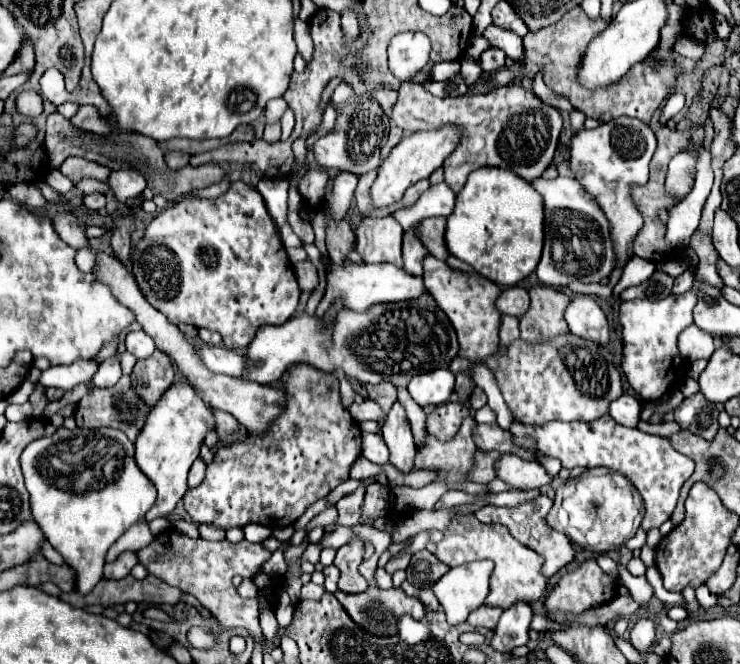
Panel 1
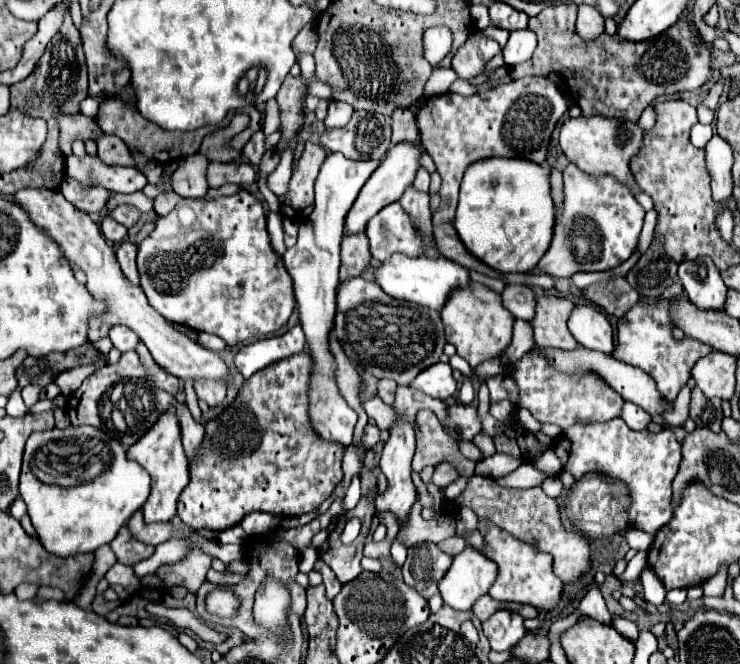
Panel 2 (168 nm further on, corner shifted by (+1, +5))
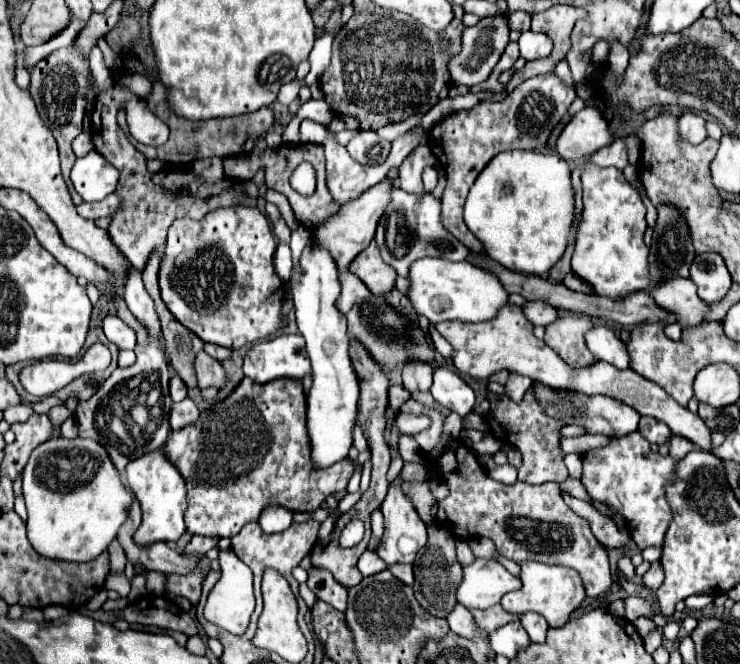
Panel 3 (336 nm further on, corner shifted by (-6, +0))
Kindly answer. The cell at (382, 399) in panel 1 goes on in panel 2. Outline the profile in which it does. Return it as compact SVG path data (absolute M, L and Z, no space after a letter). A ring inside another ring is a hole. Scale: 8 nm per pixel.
M380 379L378 381L378 397L386 403L386 405L392 405L394 401L394 391L396 391L396 383L390 381L390 379Z

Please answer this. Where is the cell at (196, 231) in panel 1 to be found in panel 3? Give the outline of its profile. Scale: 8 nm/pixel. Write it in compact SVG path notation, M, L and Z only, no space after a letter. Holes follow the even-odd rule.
M229 206L209 212L203 220L175 220L169 228L165 260L161 262L159 286L161 296L173 316L203 342L239 350L245 344L273 336L277 330L287 326L287 318L281 318L281 304L285 286L275 274L273 254L277 238L271 234L269 220L257 210L247 206Z

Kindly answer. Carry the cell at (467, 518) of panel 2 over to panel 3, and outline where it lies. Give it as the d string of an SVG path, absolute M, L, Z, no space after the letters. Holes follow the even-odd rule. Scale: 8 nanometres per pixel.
M477 558L471 566L465 566L463 572L465 578L457 588L457 600L465 608L489 608L499 604L507 592L521 588L521 580L495 560Z

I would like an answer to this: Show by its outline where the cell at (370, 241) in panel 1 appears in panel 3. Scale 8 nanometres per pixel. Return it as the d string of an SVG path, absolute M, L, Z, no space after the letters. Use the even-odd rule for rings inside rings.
M393 182L391 202L387 204L379 224L377 224L377 246L381 250L381 256L387 264L391 264L399 276L409 276L409 264L413 260L431 256L431 258L445 258L451 262L461 262L467 258L469 248L461 244L443 224L441 224L441 200L435 198L431 192L425 192L423 196L411 196L409 192L397 188L397 182Z

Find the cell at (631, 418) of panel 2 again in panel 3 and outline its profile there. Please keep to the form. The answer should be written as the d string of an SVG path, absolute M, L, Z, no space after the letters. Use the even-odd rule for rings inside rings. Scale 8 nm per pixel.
M643 416L641 422L639 422L639 434L641 434L643 438L647 438L649 442L655 442L655 444L661 446L661 444L669 442L669 438L671 438L671 428L669 428L667 424L655 420L655 418Z

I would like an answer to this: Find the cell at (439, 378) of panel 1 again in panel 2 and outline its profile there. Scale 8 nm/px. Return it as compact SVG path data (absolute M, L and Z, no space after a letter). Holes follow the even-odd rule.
M434 363L434 367L428 367L418 375L410 387L416 391L422 391L436 399L448 399L456 393L456 381L452 377L452 367L448 363Z

